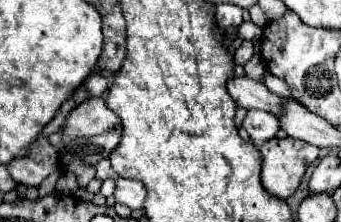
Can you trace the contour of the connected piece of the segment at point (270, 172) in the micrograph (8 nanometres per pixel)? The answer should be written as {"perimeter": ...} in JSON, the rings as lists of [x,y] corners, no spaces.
{"perimeter":[[[274,137],[262,143],[260,153],[264,189],[274,197],[286,199],[298,189],[306,167],[318,159],[320,149],[290,137]]]}

